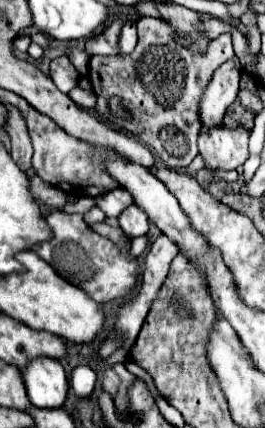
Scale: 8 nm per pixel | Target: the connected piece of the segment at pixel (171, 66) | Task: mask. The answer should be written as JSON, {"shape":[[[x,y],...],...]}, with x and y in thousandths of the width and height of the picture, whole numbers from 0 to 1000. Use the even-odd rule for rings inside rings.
{"shape":[[[558,40],[536,49],[536,68],[521,68],[521,105],[491,129],[445,133],[377,133],[355,129],[340,138],[332,189],[347,213],[370,227],[362,264],[430,287],[445,301],[483,306],[528,334],[543,334],[574,357],[589,357],[626,390],[642,395],[702,395],[725,371],[747,362],[747,311],[762,301],[747,283],[747,231],[777,208],[800,171],[860,138],[887,131],[868,77],[845,77],[800,91],[770,124],[694,110],[672,96],[664,68],[611,44]],[[423,227],[453,227],[460,245],[483,255],[491,278],[453,283],[415,269],[408,236]]]}

